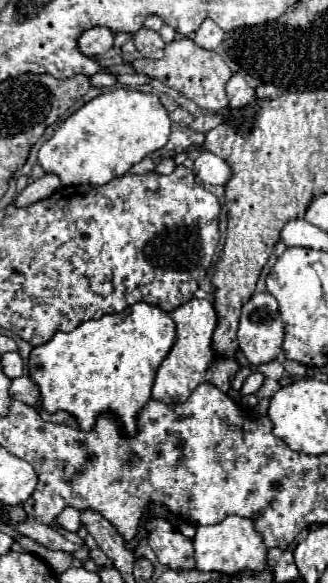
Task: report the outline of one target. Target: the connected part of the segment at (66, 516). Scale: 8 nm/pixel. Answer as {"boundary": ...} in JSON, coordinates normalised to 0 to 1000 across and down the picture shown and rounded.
{"boundary":[[[204,868],[174,889],[174,899],[180,902],[192,902],[198,909],[210,909],[210,913],[235,913],[241,909],[241,902],[247,902],[247,892],[241,892],[241,875],[235,871],[216,871],[216,868]]]}

